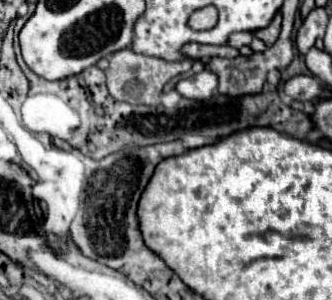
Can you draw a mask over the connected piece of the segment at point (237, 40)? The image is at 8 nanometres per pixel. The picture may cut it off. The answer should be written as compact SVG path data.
M238 32L234 36L230 36L230 46L234 48L242 48L242 46L250 46L254 34L252 32Z

